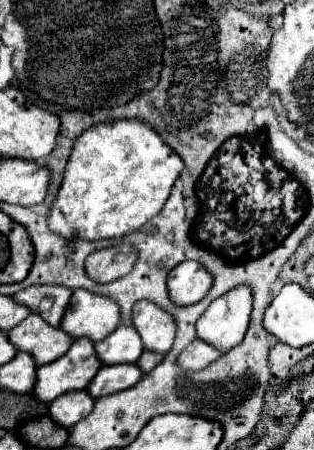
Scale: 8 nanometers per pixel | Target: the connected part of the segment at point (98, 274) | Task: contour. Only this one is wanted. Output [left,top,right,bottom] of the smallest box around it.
[85,242,137,282]

